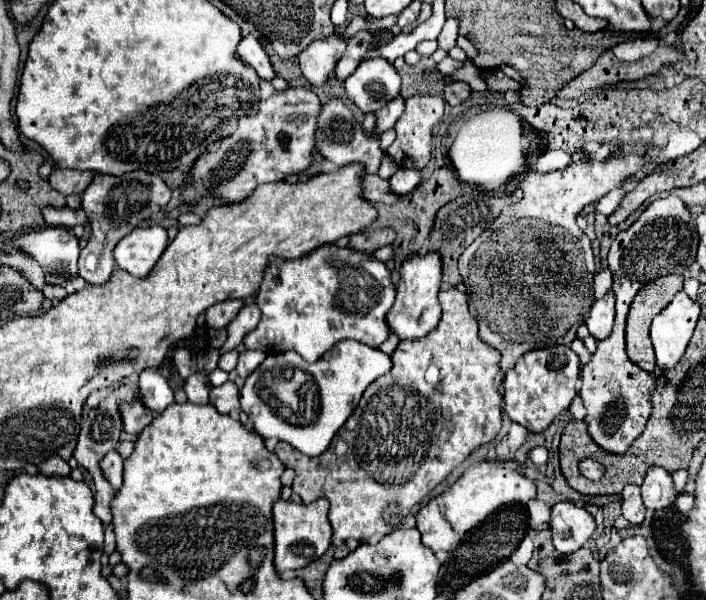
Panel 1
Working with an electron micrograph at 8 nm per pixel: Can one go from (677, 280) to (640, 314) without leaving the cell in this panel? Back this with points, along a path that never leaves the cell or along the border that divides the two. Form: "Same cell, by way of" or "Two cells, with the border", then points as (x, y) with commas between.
Same cell, by way of (650, 311)

